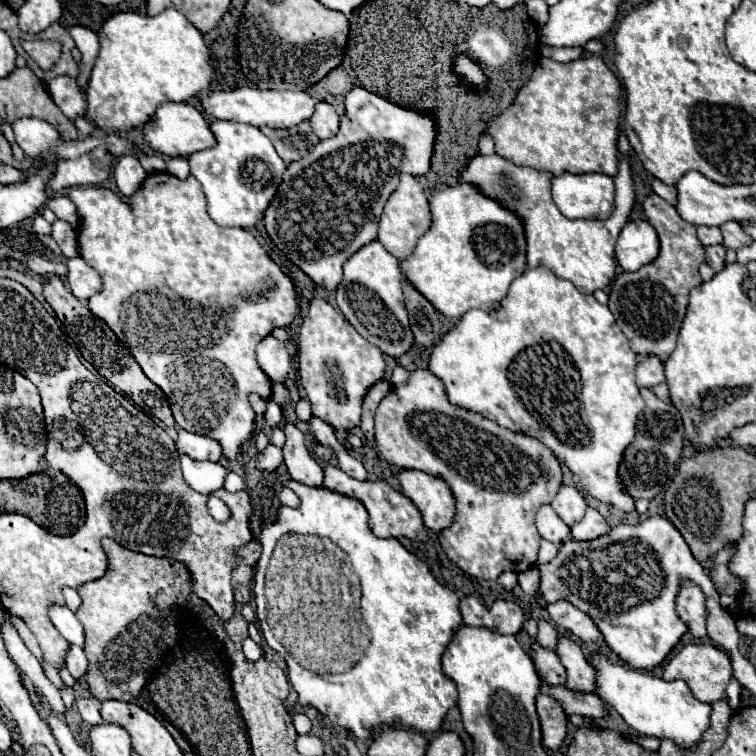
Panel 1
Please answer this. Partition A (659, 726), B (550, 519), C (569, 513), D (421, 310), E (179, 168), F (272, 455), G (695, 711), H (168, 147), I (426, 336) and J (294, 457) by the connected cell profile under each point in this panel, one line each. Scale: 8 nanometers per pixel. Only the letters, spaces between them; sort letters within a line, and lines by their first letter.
A G
B
C
D I
E
F
H
J

